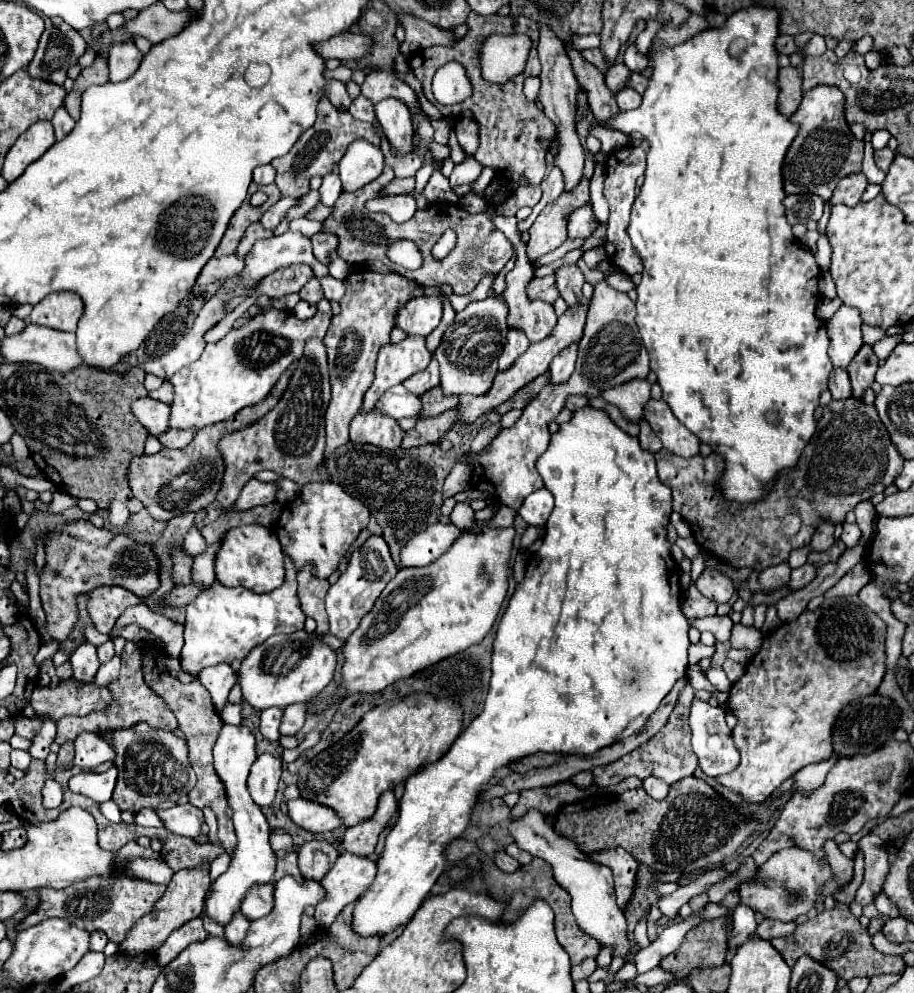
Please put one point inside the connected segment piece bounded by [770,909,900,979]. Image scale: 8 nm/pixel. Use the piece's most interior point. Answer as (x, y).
(845, 946)

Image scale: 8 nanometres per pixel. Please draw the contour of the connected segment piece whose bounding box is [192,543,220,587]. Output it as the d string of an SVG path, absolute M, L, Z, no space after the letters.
M214 543L206 549L206 553L194 557L194 583L198 585L206 585L210 587L214 581L216 581L216 575L214 575L214 555L216 555L216 549L218 549L220 543Z

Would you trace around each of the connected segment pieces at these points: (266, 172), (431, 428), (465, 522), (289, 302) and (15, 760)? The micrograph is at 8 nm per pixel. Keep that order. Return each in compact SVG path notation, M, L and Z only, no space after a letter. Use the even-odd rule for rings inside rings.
M260 165L254 169L254 183L256 185L270 185L270 183L274 183L274 177L276 177L276 171L272 165Z
M458 407L444 411L438 417L420 417L416 427L406 431L404 439L402 439L402 447L418 447L418 445L426 445L426 443L438 443L448 429L452 429L452 425L458 421Z
M457 502L449 518L460 530L466 530L475 523L474 510L467 502Z
M292 293L292 295L286 295L284 299L274 299L274 307L276 309L286 309L286 311L292 311L292 307L300 301L300 295L298 293Z
M14 749L12 751L12 767L16 769L26 769L32 761L32 755L28 751L22 751L22 749Z

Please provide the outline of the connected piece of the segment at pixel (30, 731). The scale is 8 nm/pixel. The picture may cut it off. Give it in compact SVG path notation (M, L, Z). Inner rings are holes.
M19 718L14 722L15 733L30 740L40 727L41 721L38 719Z

